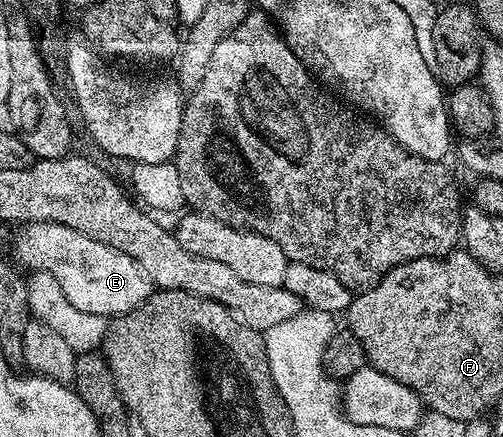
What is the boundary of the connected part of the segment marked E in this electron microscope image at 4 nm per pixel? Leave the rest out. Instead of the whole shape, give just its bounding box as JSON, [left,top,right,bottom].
[16,222,153,317]

